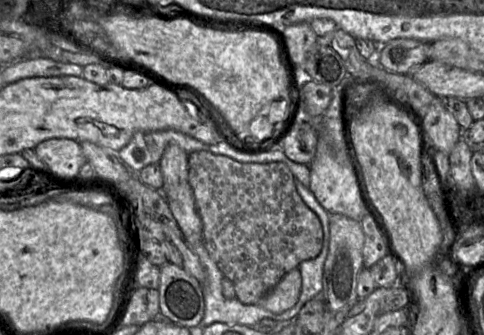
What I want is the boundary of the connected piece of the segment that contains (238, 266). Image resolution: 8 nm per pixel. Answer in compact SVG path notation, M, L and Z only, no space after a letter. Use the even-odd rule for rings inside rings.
M200 150L188 155L188 182L192 188L196 209L202 221L205 247L223 276L233 283L236 298L243 304L259 304L260 300L278 284L285 274L292 269L299 267L303 261L314 259L322 250L323 230L320 220L316 214L306 206L299 196L295 186L294 175L286 164L281 162L242 163L226 156Z

